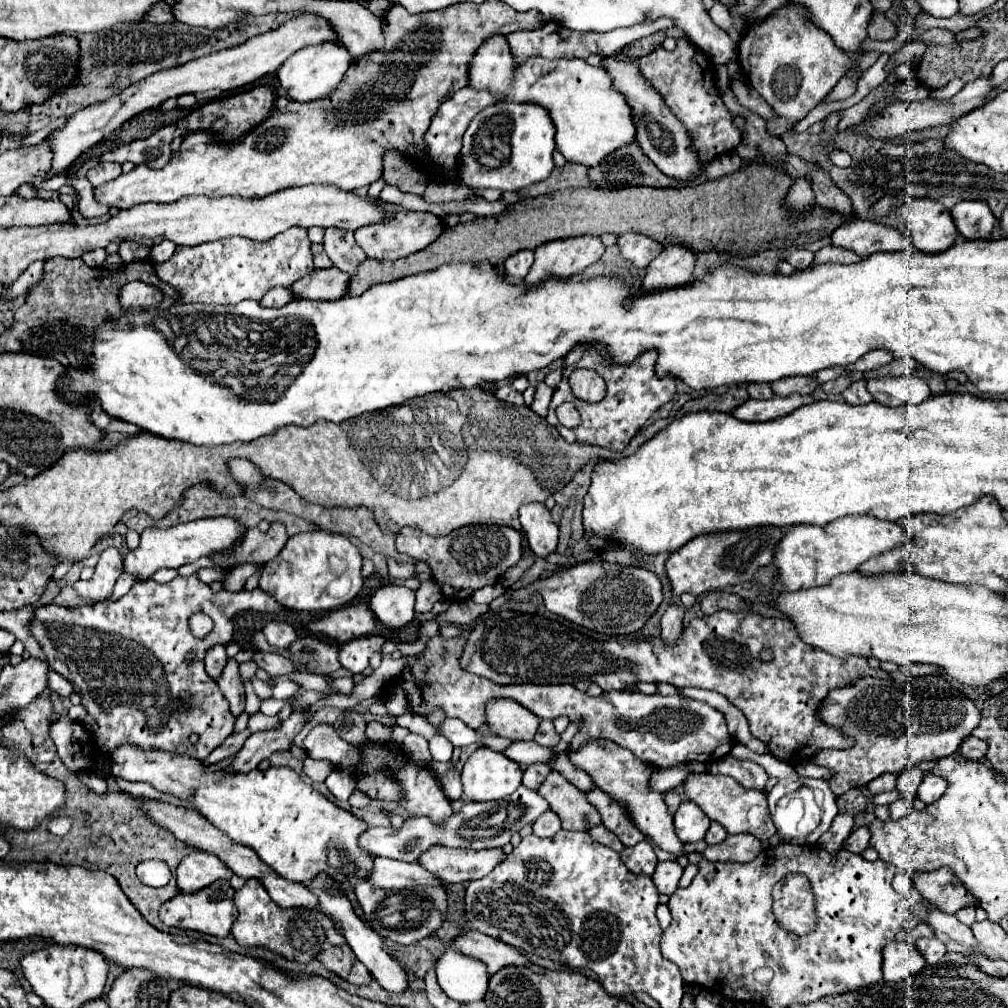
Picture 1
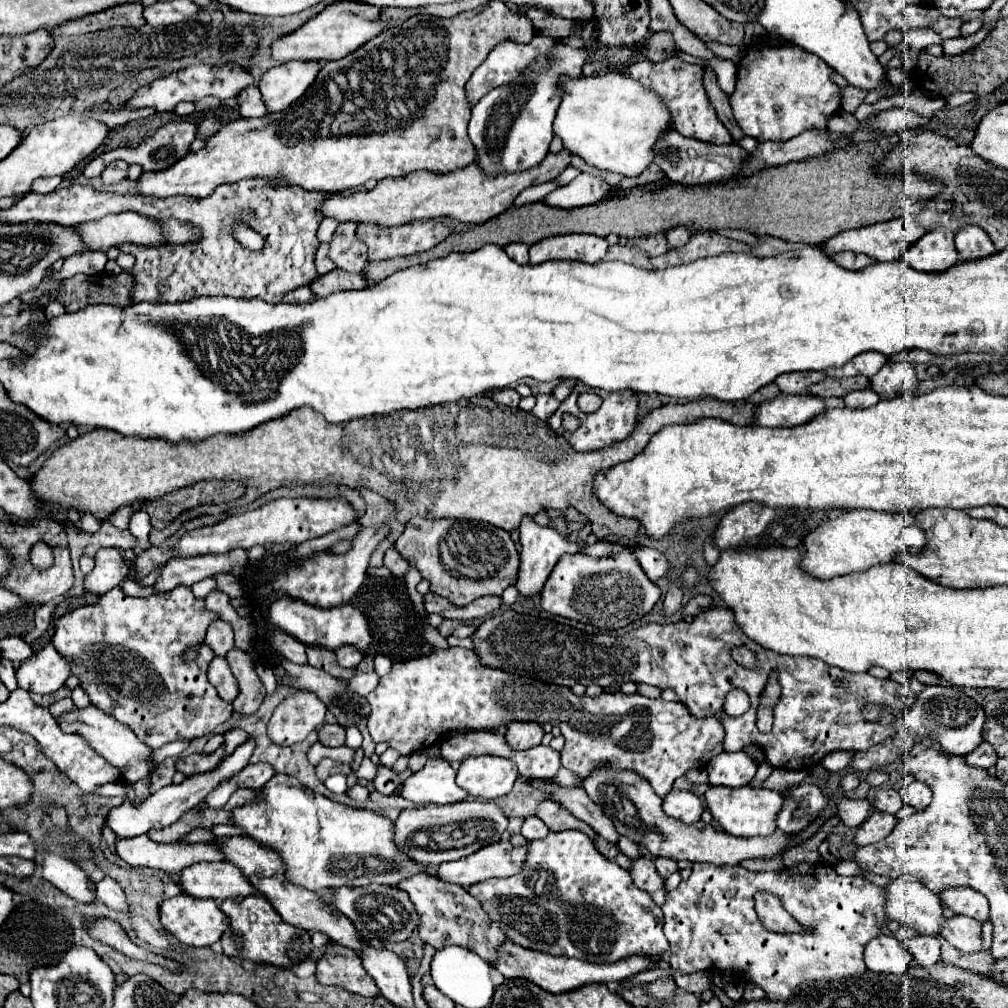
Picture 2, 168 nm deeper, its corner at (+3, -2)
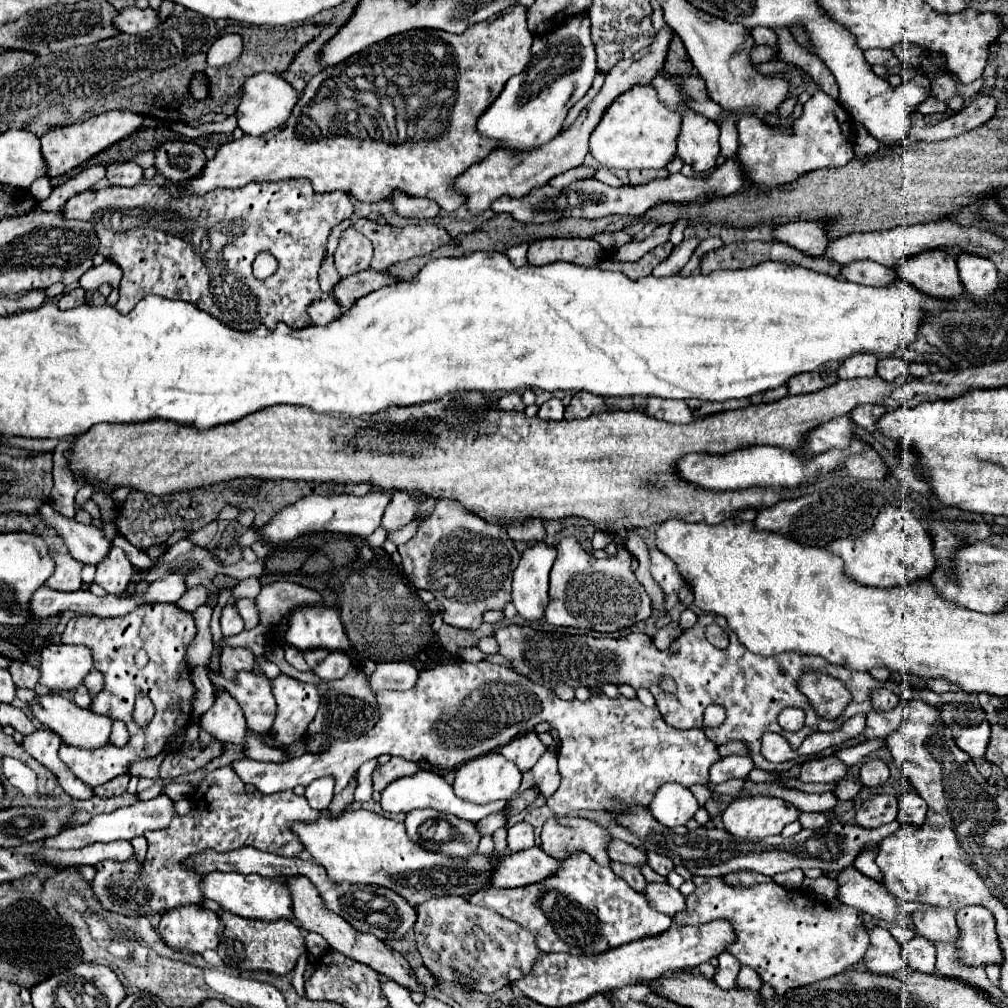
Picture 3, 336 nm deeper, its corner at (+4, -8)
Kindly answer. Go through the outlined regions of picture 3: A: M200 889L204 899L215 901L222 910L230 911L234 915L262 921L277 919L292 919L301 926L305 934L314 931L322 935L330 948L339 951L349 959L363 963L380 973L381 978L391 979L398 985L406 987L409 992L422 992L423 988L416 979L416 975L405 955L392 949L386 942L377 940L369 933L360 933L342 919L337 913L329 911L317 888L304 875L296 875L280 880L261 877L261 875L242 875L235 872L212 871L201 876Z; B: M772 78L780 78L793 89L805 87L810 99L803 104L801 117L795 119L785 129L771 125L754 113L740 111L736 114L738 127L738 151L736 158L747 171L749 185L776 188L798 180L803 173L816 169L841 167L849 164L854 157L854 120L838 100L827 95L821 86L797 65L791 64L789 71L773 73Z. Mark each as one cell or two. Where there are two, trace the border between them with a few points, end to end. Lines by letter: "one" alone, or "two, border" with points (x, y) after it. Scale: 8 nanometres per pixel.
A: two, border (281, 879), (291, 897), (292, 918)
B: one

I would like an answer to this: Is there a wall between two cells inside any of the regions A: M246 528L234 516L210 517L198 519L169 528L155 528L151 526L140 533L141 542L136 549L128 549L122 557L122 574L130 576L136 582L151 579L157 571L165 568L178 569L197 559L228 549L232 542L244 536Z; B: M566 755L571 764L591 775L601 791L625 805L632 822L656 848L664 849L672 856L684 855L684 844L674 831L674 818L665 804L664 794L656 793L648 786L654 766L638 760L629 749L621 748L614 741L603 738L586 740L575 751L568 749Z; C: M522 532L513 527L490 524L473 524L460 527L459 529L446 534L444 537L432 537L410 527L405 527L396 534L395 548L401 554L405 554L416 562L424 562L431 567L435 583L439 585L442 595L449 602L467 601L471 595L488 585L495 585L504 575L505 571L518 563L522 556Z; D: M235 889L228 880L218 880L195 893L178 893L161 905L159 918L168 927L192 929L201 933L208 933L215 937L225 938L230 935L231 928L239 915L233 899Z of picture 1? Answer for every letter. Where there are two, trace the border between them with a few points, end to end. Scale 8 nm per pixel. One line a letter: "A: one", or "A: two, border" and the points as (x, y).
A: one
B: one
C: one
D: one

